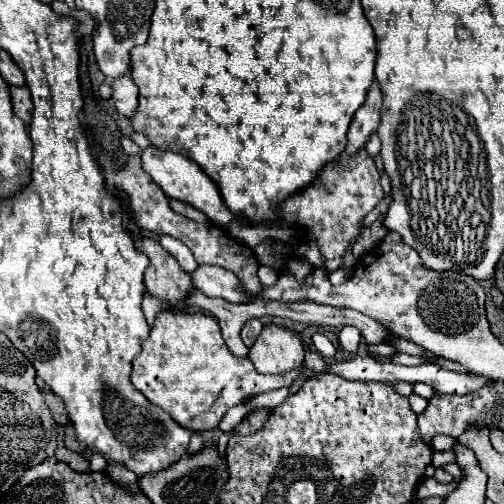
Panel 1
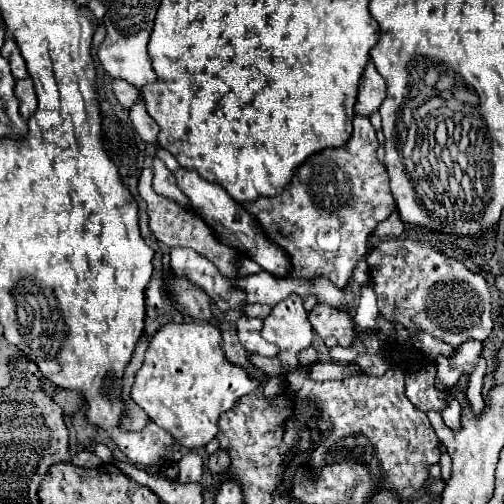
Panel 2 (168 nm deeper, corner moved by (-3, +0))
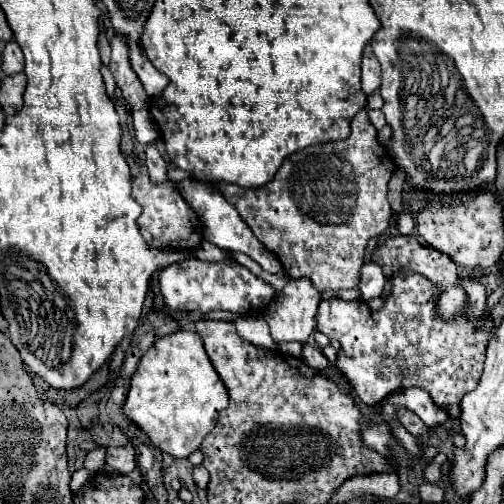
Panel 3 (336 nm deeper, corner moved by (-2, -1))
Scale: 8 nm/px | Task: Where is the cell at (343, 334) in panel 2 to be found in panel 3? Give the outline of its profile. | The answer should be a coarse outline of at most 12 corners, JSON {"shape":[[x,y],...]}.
{"shape":[[394,273],[378,311],[320,301],[316,329],[362,403],[420,387],[452,419],[480,381],[492,331],[486,287],[466,309]]}

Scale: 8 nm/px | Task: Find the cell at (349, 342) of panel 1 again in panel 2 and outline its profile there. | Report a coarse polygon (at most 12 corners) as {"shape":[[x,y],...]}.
{"shape":[[369,284],[353,316],[359,334],[373,332],[379,310]]}

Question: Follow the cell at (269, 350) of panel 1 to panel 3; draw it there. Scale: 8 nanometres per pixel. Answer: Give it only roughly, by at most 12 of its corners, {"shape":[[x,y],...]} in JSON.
{"shape":[[290,279],[264,319],[274,341],[300,341],[316,327],[320,291]]}

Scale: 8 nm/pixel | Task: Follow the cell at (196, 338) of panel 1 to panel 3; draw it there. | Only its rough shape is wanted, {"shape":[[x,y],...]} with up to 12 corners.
{"shape":[[200,335],[142,355],[124,415],[186,459],[226,405]]}

